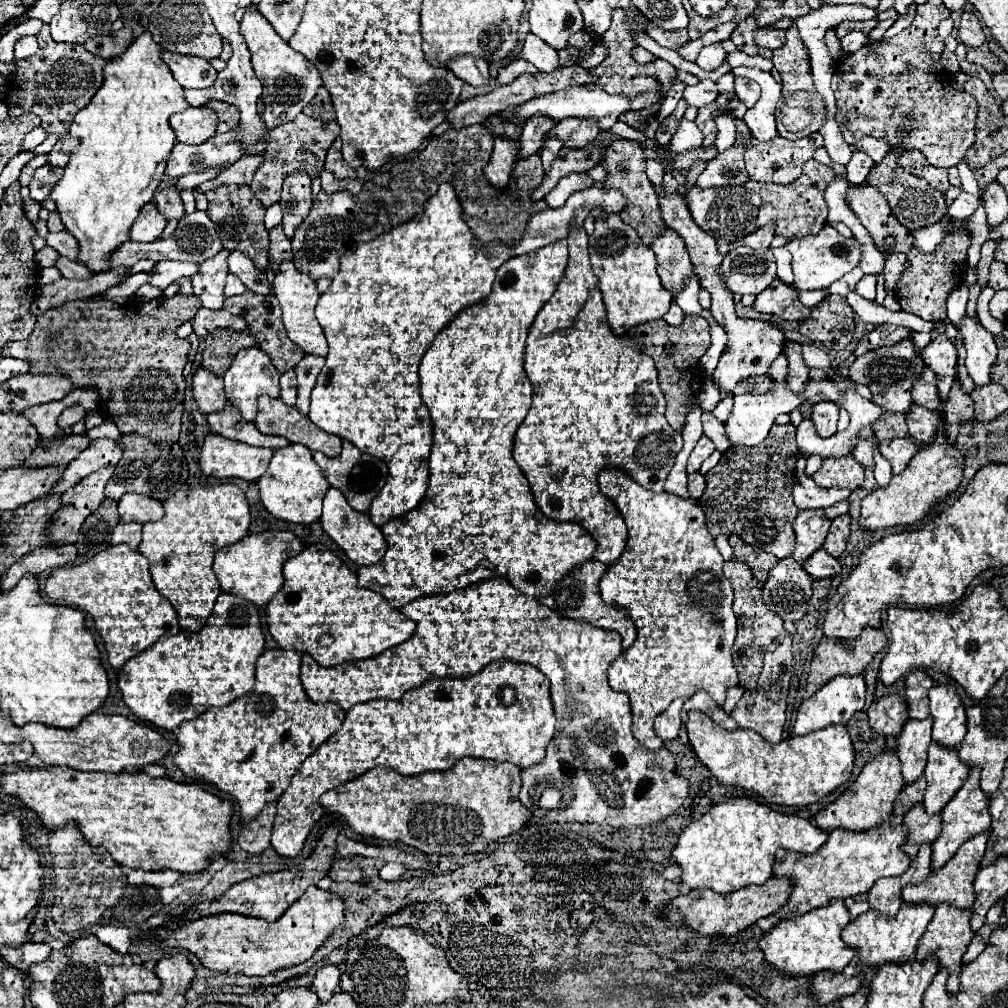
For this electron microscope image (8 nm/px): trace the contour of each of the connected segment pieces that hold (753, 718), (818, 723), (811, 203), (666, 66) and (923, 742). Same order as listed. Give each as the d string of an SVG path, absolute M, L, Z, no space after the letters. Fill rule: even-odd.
M786 636L784 642L774 650L768 652L764 658L764 666L758 678L758 686L750 692L744 692L736 708L732 710L732 718L738 722L740 728L758 732L768 742L780 742L786 722L786 696L790 688L790 676L792 676L792 638Z
M836 676L836 678L832 678L814 696L810 696L808 700L804 700L800 704L798 718L796 718L792 732L796 736L804 736L804 734L822 730L830 724L848 724L848 720L864 708L864 696L866 696L866 684L864 684L862 676L852 676L852 678L850 676Z
M808 160L802 168L800 178L796 178L794 182L786 184L786 186L778 186L778 184L764 184L764 182L756 182L756 180L748 180L744 184L746 190L752 190L756 194L760 194L764 206L760 206L758 218L756 218L756 226L766 226L768 222L774 222L774 232L778 236L804 236L804 234L816 234L824 224L826 224L826 202L824 202L824 190L826 186L832 182L832 178L836 178L834 170L830 166L824 166L816 160Z
M616 8L612 12L612 24L606 30L606 34L600 36L600 42L606 46L608 54L596 68L590 70L590 74L596 76L594 84L590 84L590 86L600 86L608 94L620 94L620 96L626 96L626 98L636 98L636 94L642 94L642 92L648 92L648 90L660 90L660 94L664 94L664 96L668 94L668 90L676 82L676 68L662 58L654 58L648 64L640 64L632 58L632 50L638 46L634 42L634 34L646 32L646 26L648 26L648 20L640 12L634 16L634 20L628 20L624 16L622 8Z
M932 718L926 720L908 720L898 736L898 758L902 764L902 776L906 784L916 782L926 768L926 752L932 744L930 738Z

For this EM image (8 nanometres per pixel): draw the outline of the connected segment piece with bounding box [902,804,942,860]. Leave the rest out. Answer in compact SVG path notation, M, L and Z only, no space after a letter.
M922 804L914 806L912 812L908 812L908 816L904 818L908 834L902 850L910 856L910 860L916 858L918 848L922 844L932 844L940 836L940 822L942 822L942 816L940 814L930 816Z

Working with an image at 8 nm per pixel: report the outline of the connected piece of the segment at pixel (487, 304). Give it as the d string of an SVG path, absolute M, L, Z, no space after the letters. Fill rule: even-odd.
M566 240L544 246L528 258L516 256L498 268L492 294L458 314L432 342L420 362L420 396L430 410L434 424L434 446L430 454L430 486L416 510L382 526L388 550L382 564L362 566L358 586L382 594L392 608L402 608L420 596L444 594L466 588L486 578L508 578L526 596L546 598L568 570L594 558L596 542L576 522L546 518L534 502L530 484L512 458L514 434L532 404L530 380L524 372L526 334L556 286L568 264Z

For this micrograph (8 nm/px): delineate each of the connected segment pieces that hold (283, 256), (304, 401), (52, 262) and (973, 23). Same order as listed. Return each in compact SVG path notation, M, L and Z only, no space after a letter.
M280 224L270 230L270 250L268 250L268 258L270 258L270 268L274 272L278 272L280 262L292 260L290 240L286 238L286 234L284 234L284 230L282 230Z
M306 354L298 362L298 366L294 368L296 376L298 376L298 402L296 402L296 408L304 416L308 416L308 410L310 410L310 392L312 392L312 388L316 384L316 378L318 378L322 366L324 366L324 358L314 356L314 354Z
M44 246L40 252L36 252L36 262L46 268L46 266L56 266L60 254L56 254L56 250L52 250L50 246Z
M964 12L960 16L960 26L958 26L958 40L968 46L968 48L978 48L984 44L986 36L984 36L984 30L982 30L982 24L980 20L970 14L970 12Z

